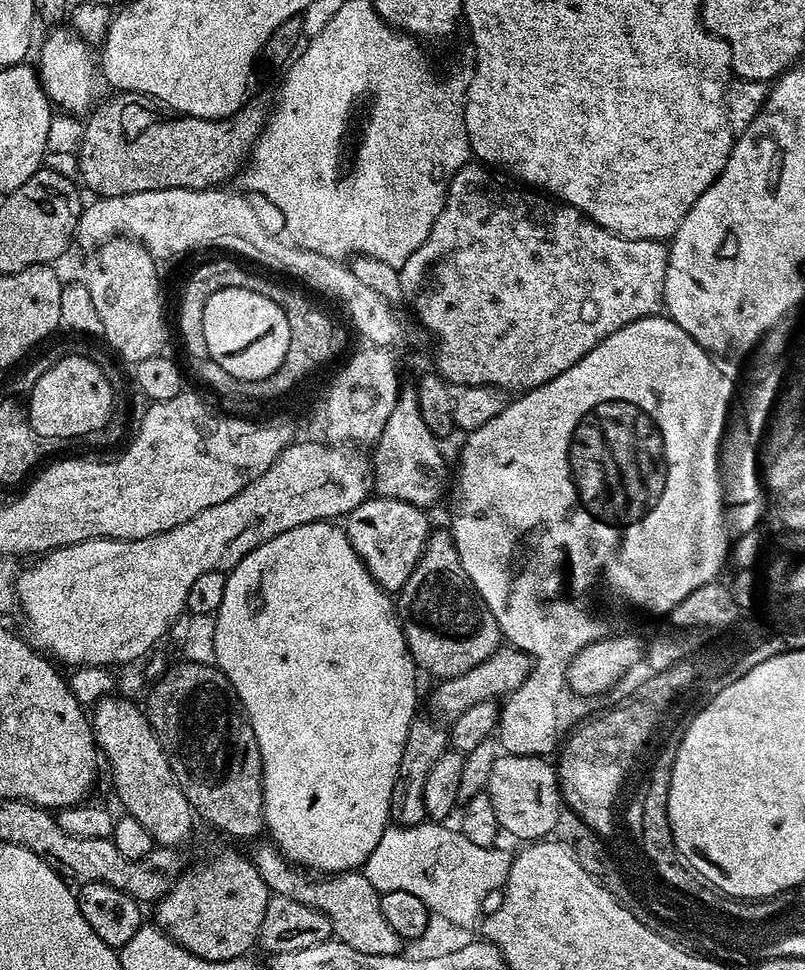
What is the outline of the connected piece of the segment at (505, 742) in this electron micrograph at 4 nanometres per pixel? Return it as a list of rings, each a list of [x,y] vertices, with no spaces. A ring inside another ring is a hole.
[[[533,667],[532,672],[526,678],[526,682],[522,682],[522,686],[518,686],[518,690],[514,690],[511,694],[506,697],[503,701],[500,710],[500,723],[498,725],[498,744],[501,749],[507,755],[510,756],[542,756],[547,757],[548,752],[555,753],[558,748],[558,740],[556,744],[556,735],[560,732],[560,695],[566,692],[566,677],[568,675],[568,668],[535,668]]]

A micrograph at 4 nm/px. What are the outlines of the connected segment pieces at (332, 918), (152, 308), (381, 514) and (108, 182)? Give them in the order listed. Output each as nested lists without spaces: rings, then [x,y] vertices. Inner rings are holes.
[[[271,842],[258,845],[253,852],[250,852],[250,859],[258,874],[262,874],[262,882],[266,882],[271,895],[285,896],[326,914],[332,927],[332,936],[346,942],[346,946],[354,946],[354,950],[362,950],[366,954],[397,954],[401,951],[400,936],[394,934],[394,929],[386,923],[386,918],[382,918],[380,893],[374,886],[370,886],[363,871],[338,872],[313,878],[289,867],[277,852],[275,844]]]
[[[127,238],[105,240],[103,244],[95,249],[94,255],[96,255],[96,261],[89,266],[88,273],[83,273],[82,279],[84,285],[90,290],[90,298],[94,302],[94,307],[98,310],[98,318],[102,318],[102,326],[104,327],[102,333],[103,339],[108,339],[109,346],[112,347],[122,359],[129,360],[129,362],[161,355],[161,353],[165,351],[164,343],[168,340],[168,324],[164,321],[164,300],[160,297],[160,280],[156,277],[157,261],[144,249],[144,245],[139,244],[136,240],[129,240]]]
[[[369,495],[354,510],[350,510],[342,527],[350,538],[350,546],[366,566],[366,570],[383,586],[389,594],[399,593],[400,588],[410,578],[416,560],[422,558],[422,550],[430,535],[429,513],[410,502],[398,498]]]
[[[117,91],[112,95],[116,96],[91,109],[76,152],[78,176],[82,184],[84,179],[83,187],[96,192],[92,194],[100,198],[146,190],[223,185],[223,180],[241,171],[266,119],[265,109],[252,102],[245,103],[224,120],[207,120],[173,114],[140,92]]]

